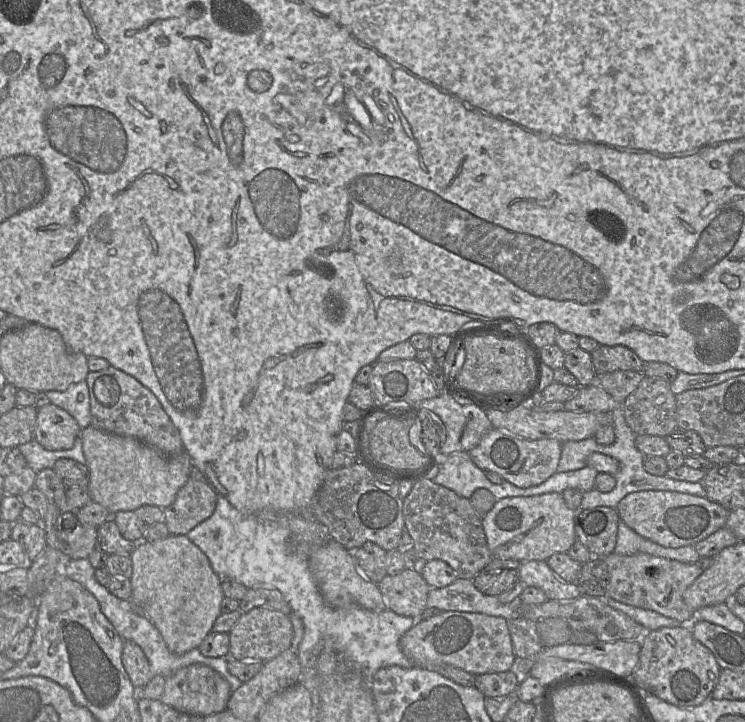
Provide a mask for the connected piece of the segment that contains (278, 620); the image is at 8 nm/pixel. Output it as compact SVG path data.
M253 608L242 614L230 630L229 655L239 661L269 661L280 655L291 646L293 626L290 614L285 614L268 608Z

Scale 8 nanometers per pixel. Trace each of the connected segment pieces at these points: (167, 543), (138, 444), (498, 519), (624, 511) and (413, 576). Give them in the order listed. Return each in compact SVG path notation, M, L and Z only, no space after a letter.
M170 534L161 540L137 543L131 553L131 560L131 602L136 610L158 629L172 653L181 655L198 648L212 632L213 624L221 614L221 603L224 599L222 579L212 569L208 557L188 539L187 535Z
M89 425L81 429L83 452L89 469L89 492L91 501L104 506L111 514L118 511L135 510L143 505L154 505L165 509L170 506L180 488L194 475L190 456L183 452L180 455L167 456L155 448L130 436L108 433Z
M548 493L530 497L507 497L498 500L493 508L482 516L482 526L487 545L494 557L524 561L546 561L555 553L567 553L576 542L574 529L575 511L568 508L561 493Z
M644 490L626 495L617 505L619 518L642 537L661 546L678 548L693 546L723 528L728 519L727 508L706 497L662 490Z
M404 569L397 575L386 575L377 586L386 601L386 610L417 619L427 608L430 587L418 571Z

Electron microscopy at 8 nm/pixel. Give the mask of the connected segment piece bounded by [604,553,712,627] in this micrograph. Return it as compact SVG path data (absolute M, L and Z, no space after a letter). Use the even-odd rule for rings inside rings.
M612 553L604 558L609 571L608 596L621 603L655 611L666 617L682 622L681 627L692 625L692 609L684 601L688 587L712 563L712 558L700 558L695 563L683 563L676 560L653 556L646 553L618 555Z

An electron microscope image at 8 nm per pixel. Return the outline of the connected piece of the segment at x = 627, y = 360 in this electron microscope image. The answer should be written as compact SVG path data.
M600 345L591 354L593 368L598 375L604 375L617 370L642 372L644 361L635 352L623 345Z

